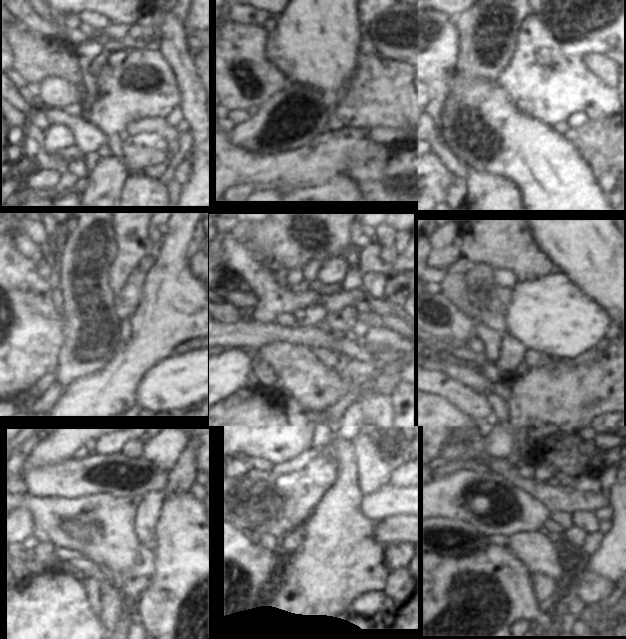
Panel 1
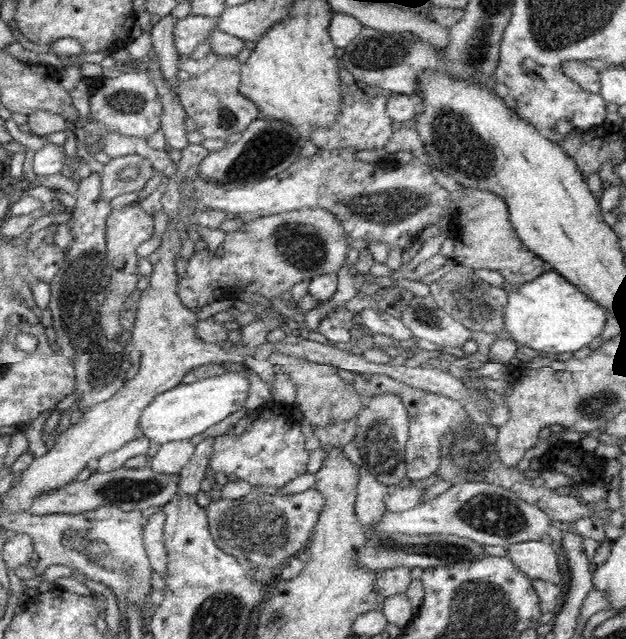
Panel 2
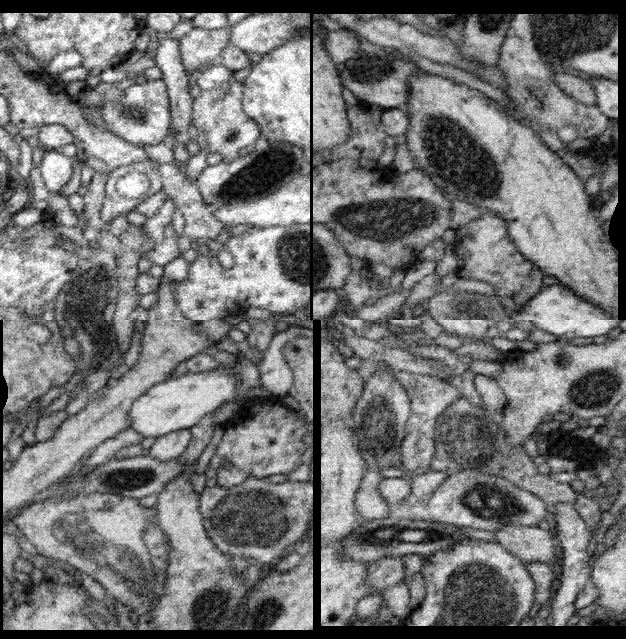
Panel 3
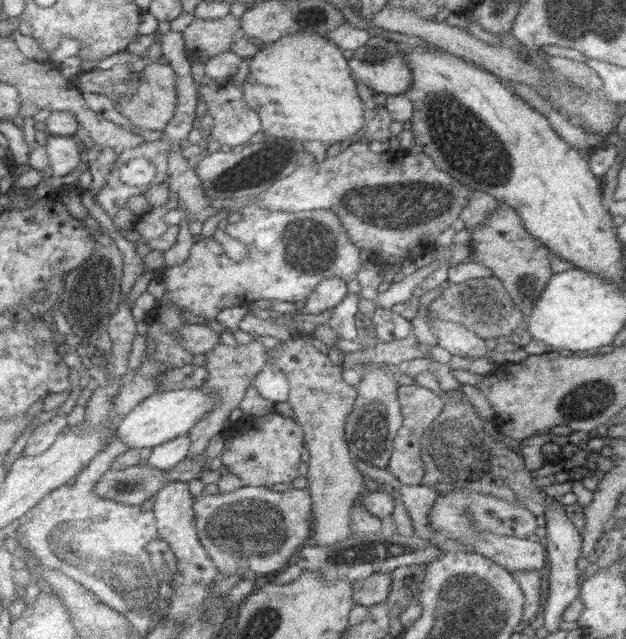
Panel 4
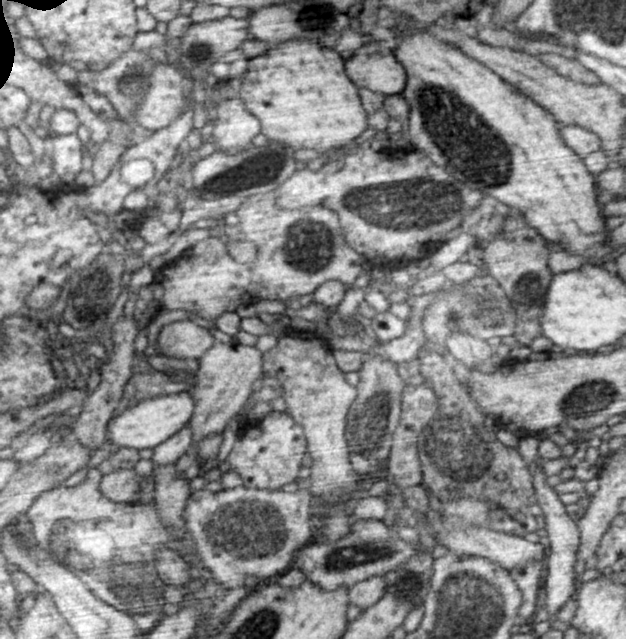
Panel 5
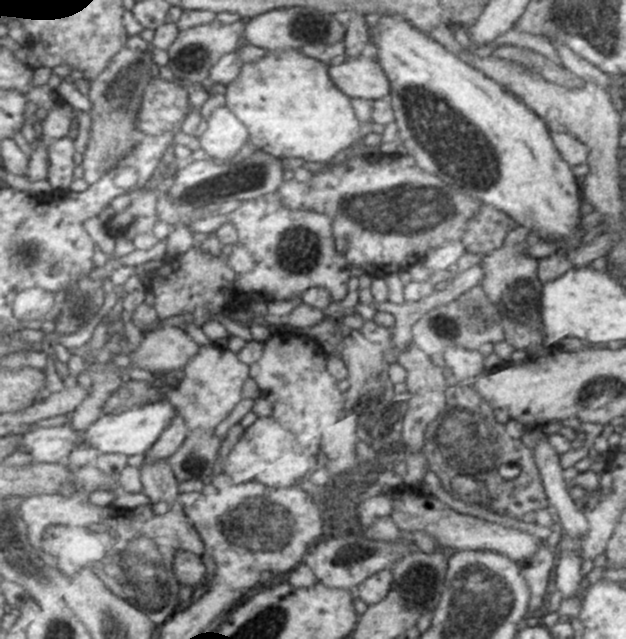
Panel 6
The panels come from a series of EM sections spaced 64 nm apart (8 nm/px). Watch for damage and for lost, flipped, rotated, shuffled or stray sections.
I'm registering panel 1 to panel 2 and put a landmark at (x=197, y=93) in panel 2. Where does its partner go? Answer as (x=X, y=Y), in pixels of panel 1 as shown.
(x=221, y=64)

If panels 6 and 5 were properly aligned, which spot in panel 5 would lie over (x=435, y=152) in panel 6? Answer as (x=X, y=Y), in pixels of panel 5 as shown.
(x=446, y=146)

